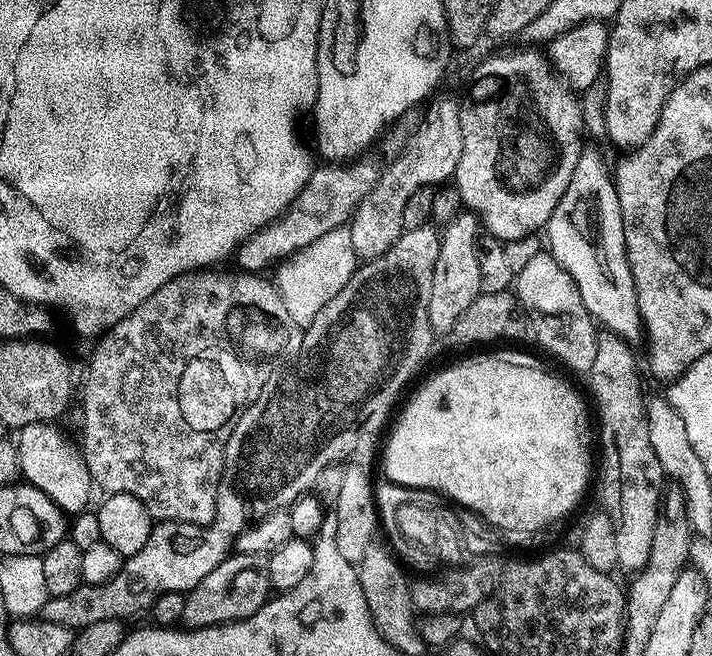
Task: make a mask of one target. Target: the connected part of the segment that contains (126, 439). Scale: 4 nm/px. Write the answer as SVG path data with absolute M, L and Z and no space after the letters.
M193 270L175 276L166 286L154 290L146 302L142 302L126 318L122 318L112 328L99 337L92 361L88 364L88 381L84 384L84 440L82 449L85 462L92 472L97 485L104 484L104 492L129 492L134 494L148 508L153 521L189 520L191 524L211 524L214 519L214 482L219 481L220 467L224 465L223 451L230 434L234 430L240 413L258 398L262 386L270 378L273 370L285 358L291 357L300 347L301 325L290 318L286 302L282 302L279 287L260 274L243 270L236 272L216 272L220 270Z

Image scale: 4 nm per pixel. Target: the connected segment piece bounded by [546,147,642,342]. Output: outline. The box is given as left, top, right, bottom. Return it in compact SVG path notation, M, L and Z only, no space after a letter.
M585 147L581 151L578 166L574 166L574 174L570 178L570 186L566 186L566 194L562 194L554 214L547 222L547 232L548 242L546 238L546 244L550 249L550 254L574 278L574 282L582 294L582 302L592 319L604 325L609 331L623 337L624 340L636 342L636 339L641 339L640 311L636 301L634 278L630 274L628 265L622 210L616 193L616 181L609 165L608 168L604 165L603 158L594 149Z

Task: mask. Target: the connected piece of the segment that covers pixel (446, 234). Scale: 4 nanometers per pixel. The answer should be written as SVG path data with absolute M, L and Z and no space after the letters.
M467 210L461 211L459 216L455 216L443 225L440 249L438 258L434 262L432 285L430 286L430 310L428 313L433 333L451 333L460 315L476 301L477 296L481 295L478 250L476 249L477 235L478 221Z

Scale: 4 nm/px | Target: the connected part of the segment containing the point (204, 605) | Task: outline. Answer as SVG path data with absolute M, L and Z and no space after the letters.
M237 551L235 554L229 554L218 567L210 570L210 574L206 574L206 578L202 578L202 582L198 582L198 586L194 586L191 592L187 593L183 623L188 628L209 628L215 624L245 620L269 600L272 591L268 556Z

